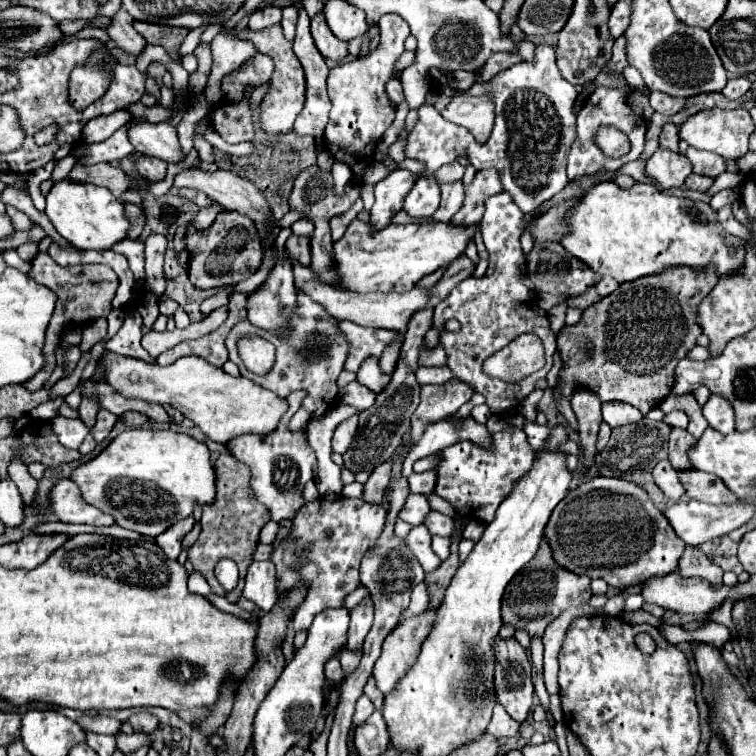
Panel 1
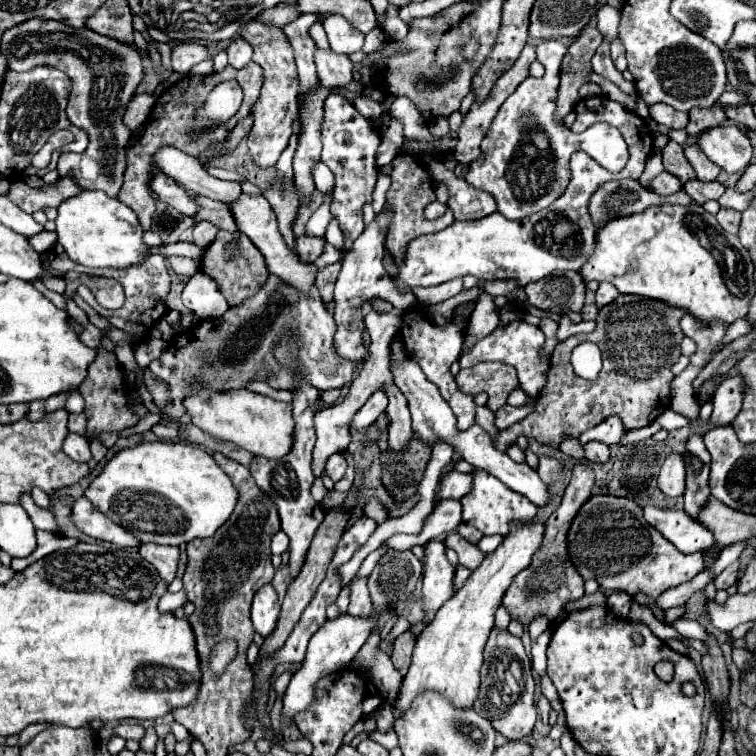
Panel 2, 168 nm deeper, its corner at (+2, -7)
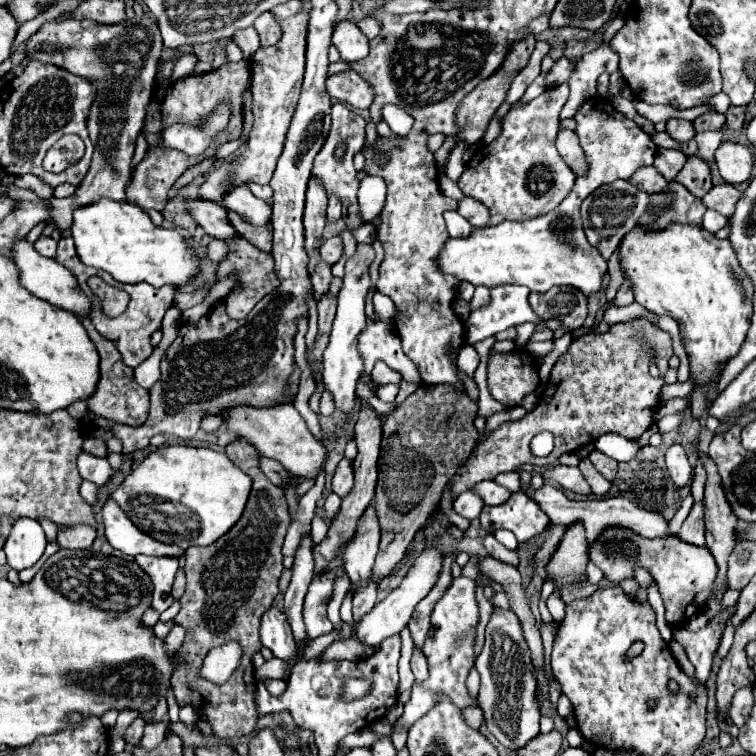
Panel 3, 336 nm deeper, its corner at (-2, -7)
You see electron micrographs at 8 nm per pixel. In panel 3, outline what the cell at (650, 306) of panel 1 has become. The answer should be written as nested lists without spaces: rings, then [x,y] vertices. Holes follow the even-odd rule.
[[[632,320],[632,322],[626,322],[626,324],[614,324],[604,334],[588,332],[580,338],[574,338],[568,352],[552,368],[550,390],[544,390],[544,394],[540,398],[540,404],[532,412],[528,412],[524,418],[514,420],[514,422],[512,420],[504,422],[486,440],[482,440],[476,446],[476,450],[470,454],[470,458],[458,468],[458,472],[450,480],[452,500],[458,498],[462,492],[470,490],[480,480],[494,480],[502,472],[514,472],[518,466],[524,466],[524,464],[548,466],[548,464],[556,462],[562,454],[578,452],[586,444],[592,444],[602,434],[614,432],[614,434],[620,434],[628,440],[638,438],[654,422],[652,416],[656,414],[656,410],[660,406],[660,388],[664,386],[662,376],[668,370],[670,356],[672,356],[670,336],[666,332],[660,332],[660,328],[656,328],[654,324],[648,324],[648,320]],[[652,354],[656,354],[656,368],[660,370],[660,378],[654,378],[650,374],[650,356]],[[542,430],[548,430],[548,432],[554,434],[554,450],[546,458],[536,458],[530,452],[530,442]]]

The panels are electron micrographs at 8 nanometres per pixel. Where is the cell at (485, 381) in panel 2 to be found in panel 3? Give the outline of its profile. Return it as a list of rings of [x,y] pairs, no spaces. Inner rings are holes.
[[[512,350],[490,354],[488,388],[494,400],[506,408],[522,406],[522,400],[538,386],[538,360],[530,352]]]

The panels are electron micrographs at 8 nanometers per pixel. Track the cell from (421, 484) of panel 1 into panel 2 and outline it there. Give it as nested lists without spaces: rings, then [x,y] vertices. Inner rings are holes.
[[[450,470],[448,474],[444,474],[438,482],[438,496],[440,498],[456,498],[460,500],[460,496],[464,496],[464,492],[468,492],[468,488],[472,488],[472,480],[468,480],[468,474],[460,474],[456,470]]]

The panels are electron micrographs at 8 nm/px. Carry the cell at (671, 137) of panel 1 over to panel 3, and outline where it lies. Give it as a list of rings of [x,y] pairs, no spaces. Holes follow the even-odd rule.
[[[688,156],[686,166],[680,170],[680,174],[676,176],[676,180],[680,184],[684,184],[696,198],[704,198],[710,188],[712,188],[712,174],[710,174],[710,166],[696,158],[696,156]]]

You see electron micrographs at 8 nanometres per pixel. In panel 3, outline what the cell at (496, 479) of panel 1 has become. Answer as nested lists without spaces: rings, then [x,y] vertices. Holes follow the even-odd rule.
[[[516,492],[510,496],[508,504],[484,506],[480,524],[486,532],[506,528],[516,536],[518,542],[526,542],[540,534],[550,524],[550,518],[530,496]]]

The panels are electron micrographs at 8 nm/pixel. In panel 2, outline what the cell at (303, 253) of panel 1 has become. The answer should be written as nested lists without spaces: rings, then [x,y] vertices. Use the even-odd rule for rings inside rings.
[[[298,236],[296,238],[296,250],[302,262],[314,262],[322,250],[326,240],[324,238],[312,238],[312,236]]]

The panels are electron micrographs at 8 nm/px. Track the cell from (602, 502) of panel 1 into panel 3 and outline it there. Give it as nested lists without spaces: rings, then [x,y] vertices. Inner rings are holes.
[[[608,528],[602,532],[600,540],[592,546],[590,558],[614,584],[618,584],[622,578],[630,578],[634,574],[634,566],[646,568],[656,580],[666,606],[666,622],[670,626],[682,626],[692,614],[700,612],[700,606],[714,594],[714,582],[718,576],[716,560],[708,548],[684,544],[682,540],[676,540],[676,536],[648,540],[628,532],[626,528]],[[700,594],[704,594],[704,602],[698,602]]]

